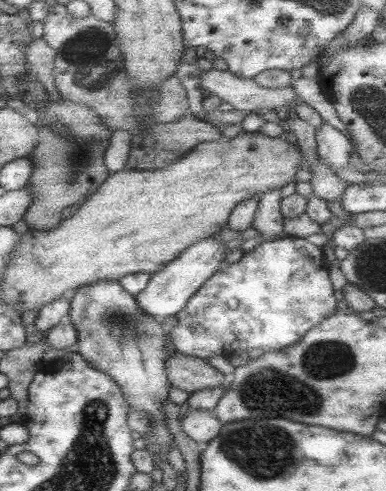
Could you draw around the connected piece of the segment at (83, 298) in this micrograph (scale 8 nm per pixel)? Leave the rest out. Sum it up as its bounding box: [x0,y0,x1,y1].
[69,279,173,460]

